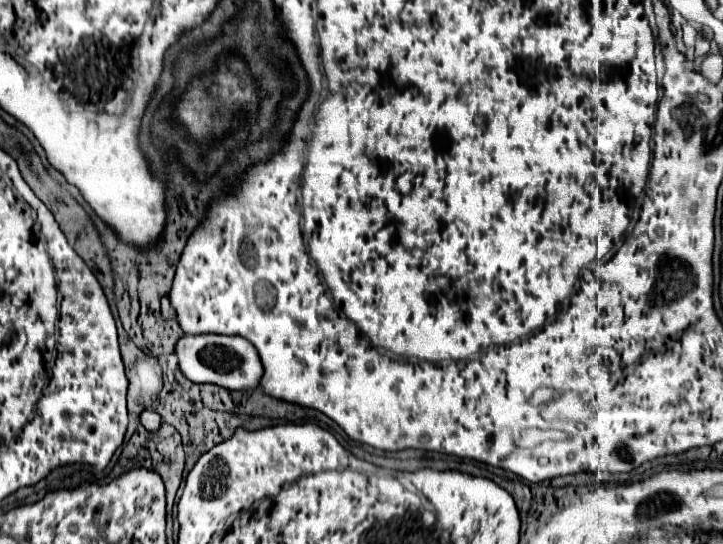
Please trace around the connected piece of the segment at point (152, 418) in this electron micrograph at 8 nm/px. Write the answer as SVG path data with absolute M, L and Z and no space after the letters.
M143 411L143 413L141 413L141 425L143 425L147 431L155 431L155 429L159 429L159 425L161 425L161 417L159 417L155 411Z

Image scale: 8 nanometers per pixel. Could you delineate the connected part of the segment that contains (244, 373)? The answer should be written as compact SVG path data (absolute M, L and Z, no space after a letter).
M183 335L175 343L175 355L181 373L193 383L213 383L225 389L257 389L259 377L263 375L255 347L237 335Z

